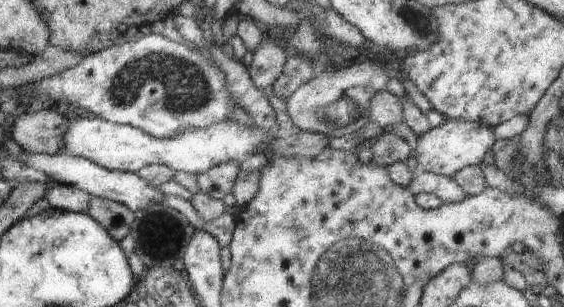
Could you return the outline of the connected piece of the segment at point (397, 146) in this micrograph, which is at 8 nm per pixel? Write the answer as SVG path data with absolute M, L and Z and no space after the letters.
M386 130L372 147L373 156L371 161L380 165L402 163L413 155L408 142L390 130Z

